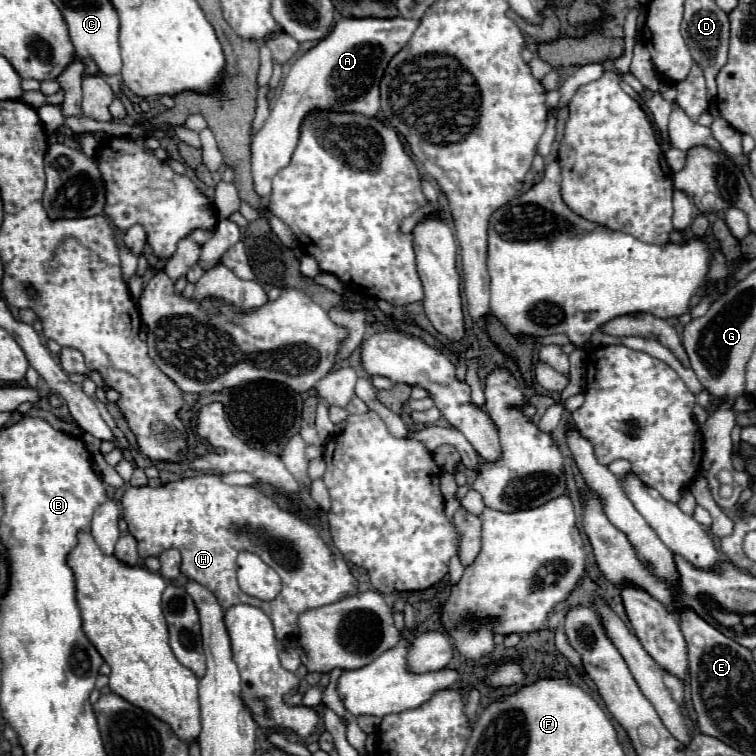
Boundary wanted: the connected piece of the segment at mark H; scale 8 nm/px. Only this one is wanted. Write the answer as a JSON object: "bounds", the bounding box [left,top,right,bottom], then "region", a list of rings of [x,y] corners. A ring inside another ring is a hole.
{"bounds":[121,475,357,639],"region":[[[195,475],[181,481],[173,481],[161,487],[127,487],[127,491],[121,497],[123,505],[123,517],[129,525],[131,535],[137,539],[139,555],[145,559],[149,555],[159,557],[167,549],[179,549],[183,563],[181,573],[185,573],[191,581],[201,583],[207,587],[219,601],[223,609],[229,609],[237,603],[249,603],[259,609],[263,609],[269,619],[273,621],[277,639],[293,637],[297,635],[297,617],[315,607],[323,607],[329,603],[335,603],[347,595],[353,595],[357,591],[357,581],[351,575],[347,563],[339,557],[335,557],[329,547],[323,543],[323,539],[317,535],[317,531],[293,515],[291,511],[283,511],[277,507],[277,503],[263,493],[259,493],[253,487],[237,487],[227,485],[221,481],[219,475]],[[239,551],[255,551],[267,565],[271,565],[283,579],[283,589],[279,597],[275,597],[269,603],[263,603],[251,595],[245,595],[235,577],[235,559]]]}

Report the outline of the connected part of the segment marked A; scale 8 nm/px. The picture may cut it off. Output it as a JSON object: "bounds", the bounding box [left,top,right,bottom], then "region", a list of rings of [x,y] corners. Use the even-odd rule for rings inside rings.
{"bounds":[251,19,419,199],"region":[[[339,19],[333,31],[313,49],[301,55],[283,81],[281,93],[271,105],[265,125],[253,135],[251,171],[255,191],[267,199],[271,181],[279,169],[287,167],[299,141],[303,119],[311,111],[347,111],[375,117],[379,111],[379,83],[387,63],[407,45],[419,21],[415,19]]]}

